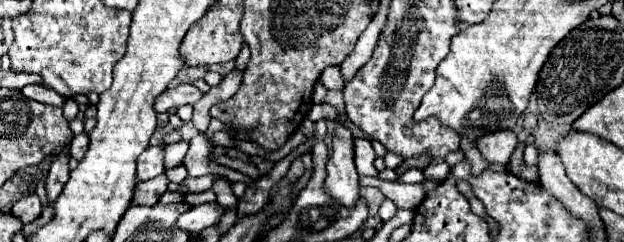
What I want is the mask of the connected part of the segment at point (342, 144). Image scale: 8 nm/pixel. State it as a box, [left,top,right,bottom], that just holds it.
[324,125,360,207]

